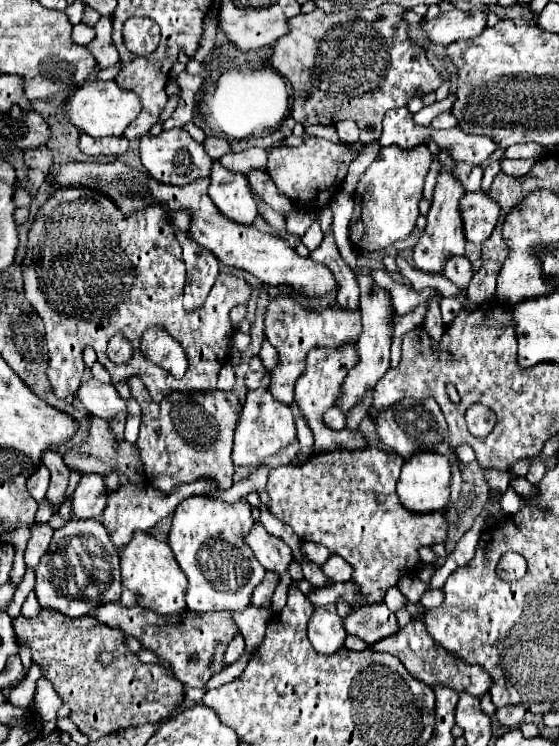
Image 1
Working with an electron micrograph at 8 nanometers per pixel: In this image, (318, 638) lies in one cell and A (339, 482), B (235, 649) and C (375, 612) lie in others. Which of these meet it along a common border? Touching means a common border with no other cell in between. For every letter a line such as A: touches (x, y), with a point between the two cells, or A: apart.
A: touches (337, 612)
B: apart
C: touches (344, 627)

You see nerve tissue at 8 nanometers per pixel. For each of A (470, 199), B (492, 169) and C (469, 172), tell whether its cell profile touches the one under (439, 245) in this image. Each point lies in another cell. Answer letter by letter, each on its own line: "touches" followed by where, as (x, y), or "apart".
A: touches (460, 217)
B: apart
C: touches (456, 178)

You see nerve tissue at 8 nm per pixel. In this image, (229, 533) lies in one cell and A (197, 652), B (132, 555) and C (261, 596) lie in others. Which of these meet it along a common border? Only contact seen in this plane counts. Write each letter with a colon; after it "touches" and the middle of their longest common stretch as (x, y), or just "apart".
A: touches (209, 610)
B: touches (181, 571)
C: touches (256, 585)

